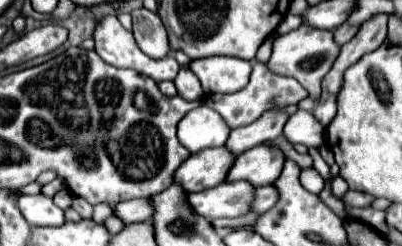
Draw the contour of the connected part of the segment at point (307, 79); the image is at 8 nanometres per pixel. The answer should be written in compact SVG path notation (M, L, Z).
M301 25L299 29L285 33L285 35L279 35L275 39L273 55L267 63L267 67L277 75L297 79L309 91L309 97L317 101L321 95L321 81L327 75L327 71L331 69L331 65L335 63L337 55L339 55L339 45L333 39L333 31L315 29L311 25Z

